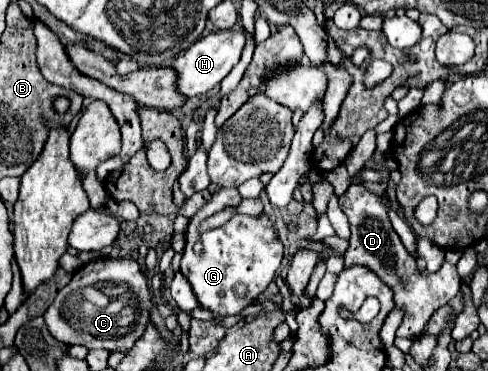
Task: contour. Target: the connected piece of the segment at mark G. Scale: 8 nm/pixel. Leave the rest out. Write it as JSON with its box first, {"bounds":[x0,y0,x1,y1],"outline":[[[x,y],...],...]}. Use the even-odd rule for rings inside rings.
{"bounds":[180,189,284,315],"outline":[[[220,189],[190,219],[188,229],[186,229],[186,247],[182,253],[180,271],[190,281],[200,305],[206,307],[208,311],[212,311],[214,315],[238,315],[274,280],[282,259],[284,259],[284,245],[278,239],[278,235],[266,215],[248,217],[248,215],[234,213],[232,219],[228,223],[224,223],[222,227],[206,231],[206,233],[198,233],[198,227],[204,219],[208,219],[210,215],[214,215],[226,207],[236,207],[238,203],[240,203],[238,189]],[[196,241],[202,243],[202,247],[204,247],[202,253],[194,253],[192,245]],[[240,283],[246,285],[244,297],[236,295],[236,285],[240,285]]]}

